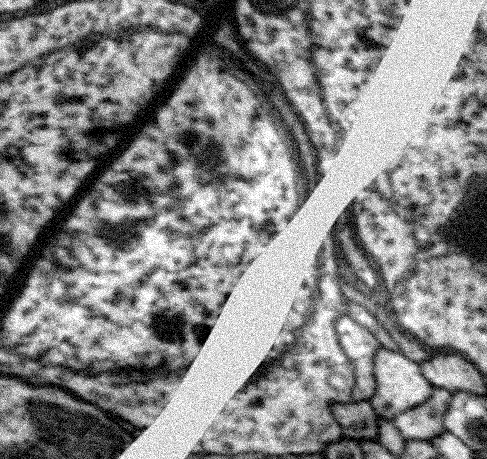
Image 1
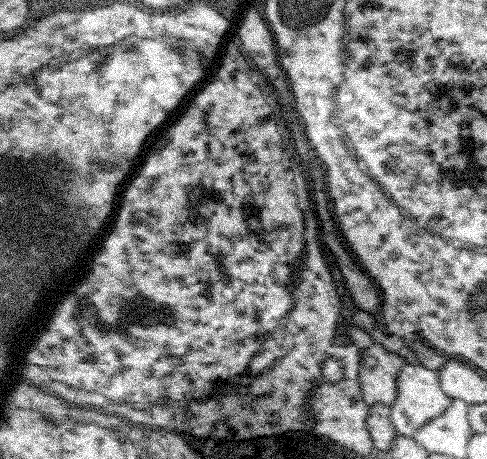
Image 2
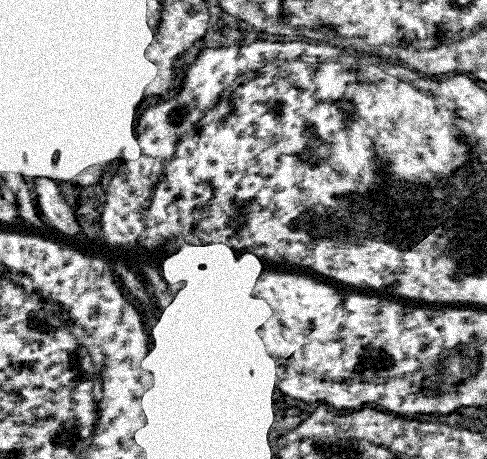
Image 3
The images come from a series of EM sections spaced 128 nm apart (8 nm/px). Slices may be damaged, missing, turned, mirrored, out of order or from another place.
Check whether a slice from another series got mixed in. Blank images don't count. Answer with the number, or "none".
none

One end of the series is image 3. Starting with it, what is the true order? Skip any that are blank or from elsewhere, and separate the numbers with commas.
3, 2, 1

